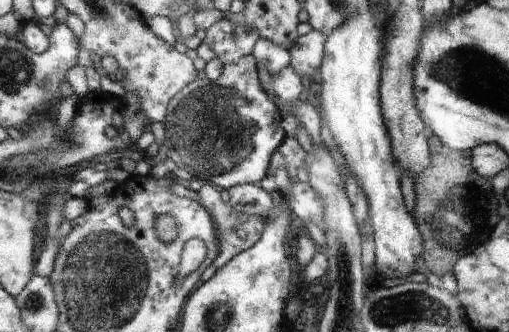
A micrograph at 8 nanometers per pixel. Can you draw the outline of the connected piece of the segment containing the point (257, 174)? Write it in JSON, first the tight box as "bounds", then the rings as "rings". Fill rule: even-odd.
{"bounds":[164,55,284,189],"rings":[[[253,55],[244,56],[238,62],[223,64],[221,77],[216,82],[208,79],[198,79],[178,93],[169,102],[164,118],[166,154],[170,160],[187,170],[196,180],[206,180],[219,189],[232,189],[233,186],[253,184],[260,185],[260,180],[266,176],[270,160],[274,152],[281,146],[284,138],[280,110],[272,102],[260,86],[256,59]]]}

